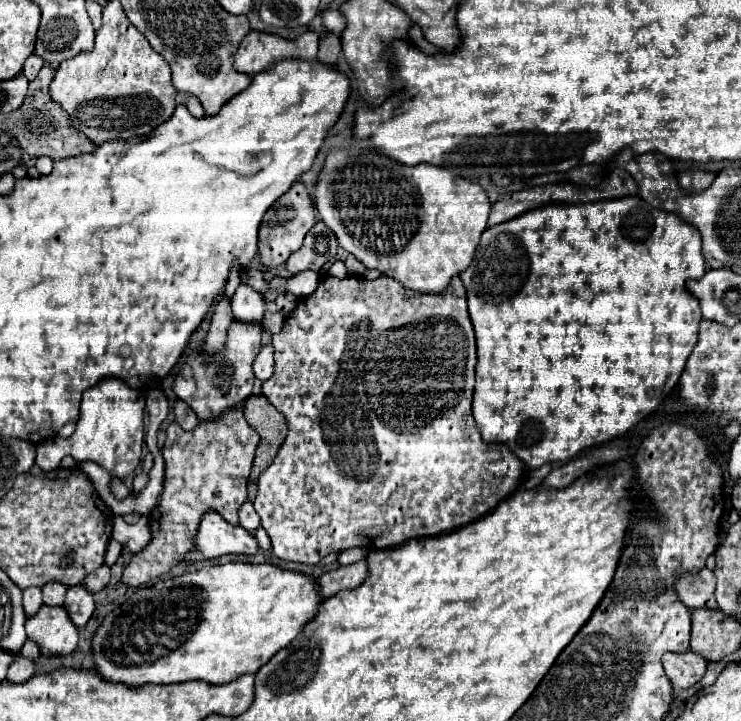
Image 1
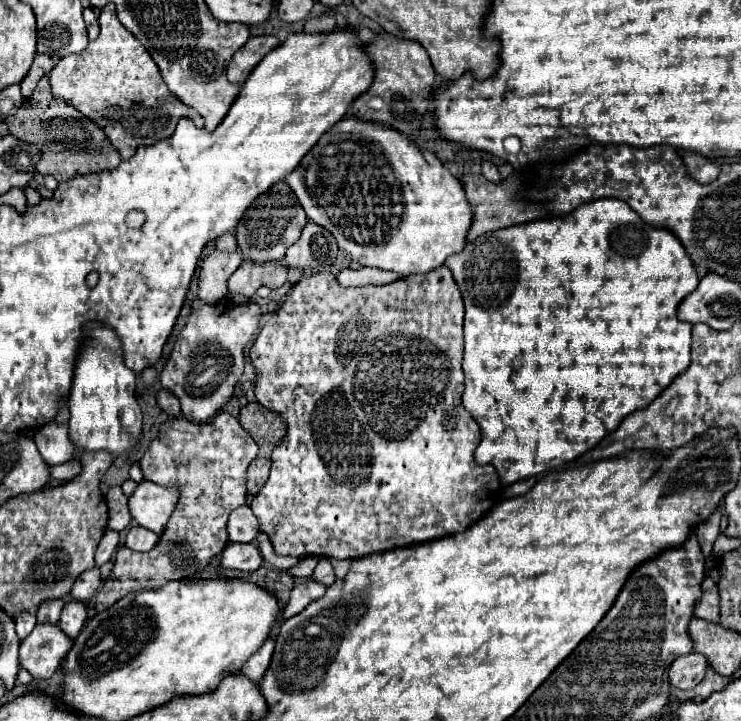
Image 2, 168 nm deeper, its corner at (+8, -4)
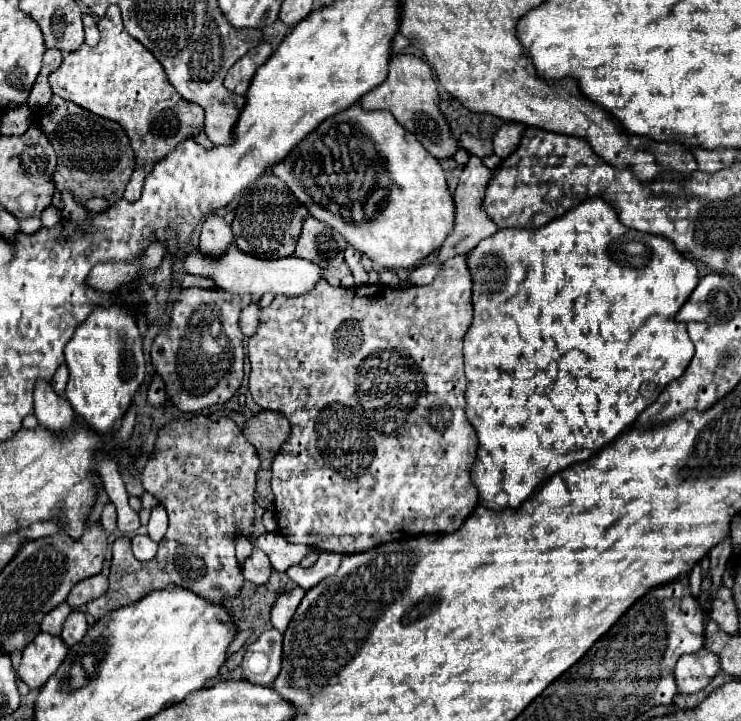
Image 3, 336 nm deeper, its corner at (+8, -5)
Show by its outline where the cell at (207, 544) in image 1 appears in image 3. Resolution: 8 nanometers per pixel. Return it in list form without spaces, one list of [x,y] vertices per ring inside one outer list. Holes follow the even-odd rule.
[[[255,549],[251,553],[249,559],[245,559],[243,567],[241,567],[241,573],[247,581],[255,583],[255,585],[263,585],[267,583],[269,579],[269,573],[271,573],[271,563],[269,563],[269,557],[261,551],[261,549]]]

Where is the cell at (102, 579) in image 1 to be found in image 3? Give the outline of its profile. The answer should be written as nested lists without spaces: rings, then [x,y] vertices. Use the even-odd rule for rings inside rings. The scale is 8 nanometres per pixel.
[[[99,573],[99,575],[93,575],[93,577],[87,577],[87,579],[79,581],[79,583],[71,589],[71,593],[69,593],[69,597],[67,597],[67,603],[69,603],[73,609],[79,609],[79,607],[83,607],[87,601],[101,597],[105,591],[107,591],[107,577]]]

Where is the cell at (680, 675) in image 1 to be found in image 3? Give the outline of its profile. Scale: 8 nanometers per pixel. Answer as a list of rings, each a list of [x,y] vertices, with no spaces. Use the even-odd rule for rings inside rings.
[[[705,649],[691,655],[681,655],[675,667],[675,681],[679,693],[697,693],[705,689],[719,669],[721,665],[717,657]]]

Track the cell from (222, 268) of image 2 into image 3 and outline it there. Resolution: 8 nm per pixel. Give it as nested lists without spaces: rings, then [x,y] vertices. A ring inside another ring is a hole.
[[[213,215],[203,223],[203,229],[201,229],[201,253],[207,259],[217,261],[217,259],[225,257],[225,251],[233,243],[235,243],[235,239],[233,239],[231,227],[221,217]]]

